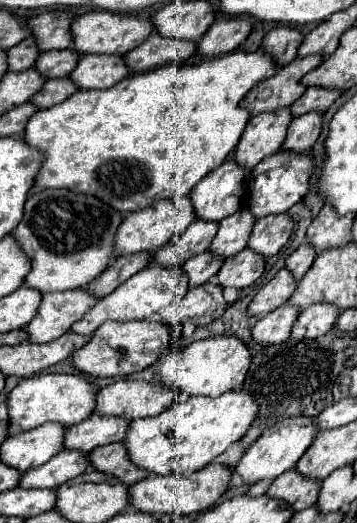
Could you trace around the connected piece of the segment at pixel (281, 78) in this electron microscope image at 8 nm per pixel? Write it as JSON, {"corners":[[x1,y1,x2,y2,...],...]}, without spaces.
{"corners":[[296,57,286,67,280,67,274,77,264,79,252,87,252,91,242,99,242,109,250,111,250,115,258,115,262,111,276,111,282,107,290,107,298,97,304,95,302,77,322,63,322,57]]}

